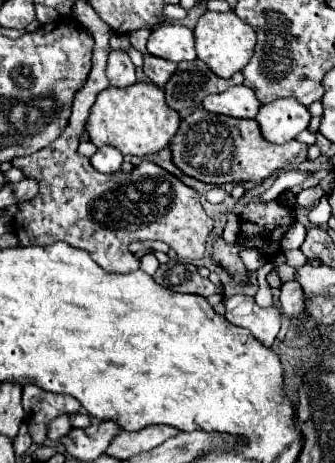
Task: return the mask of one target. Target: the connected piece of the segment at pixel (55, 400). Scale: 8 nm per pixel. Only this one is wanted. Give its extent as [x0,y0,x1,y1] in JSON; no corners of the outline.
[23,385,81,443]

